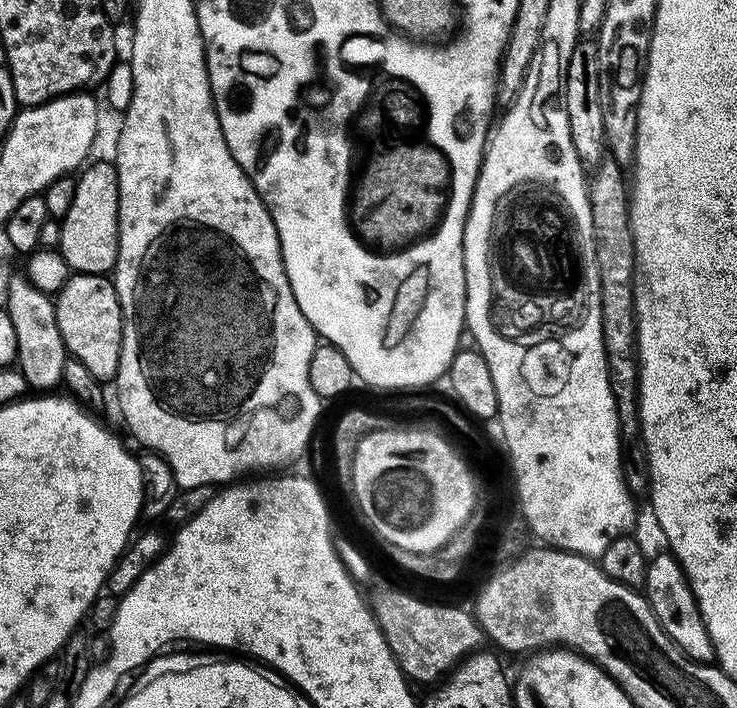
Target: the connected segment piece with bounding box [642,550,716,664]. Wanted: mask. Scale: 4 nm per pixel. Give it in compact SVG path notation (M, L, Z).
M664 550L661 556L652 556L646 570L646 582L642 589L654 618L662 626L662 630L689 658L700 664L712 664L716 651L710 642L710 634L706 630L706 622L702 622L702 614L698 610L698 602L688 585L682 566L676 561L671 551Z

